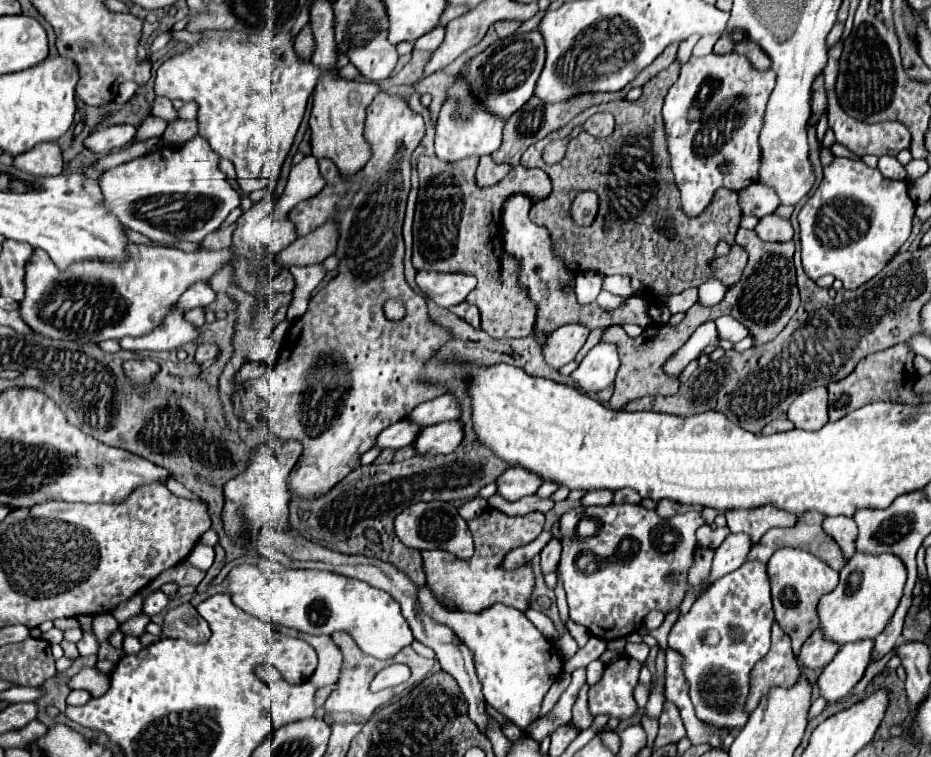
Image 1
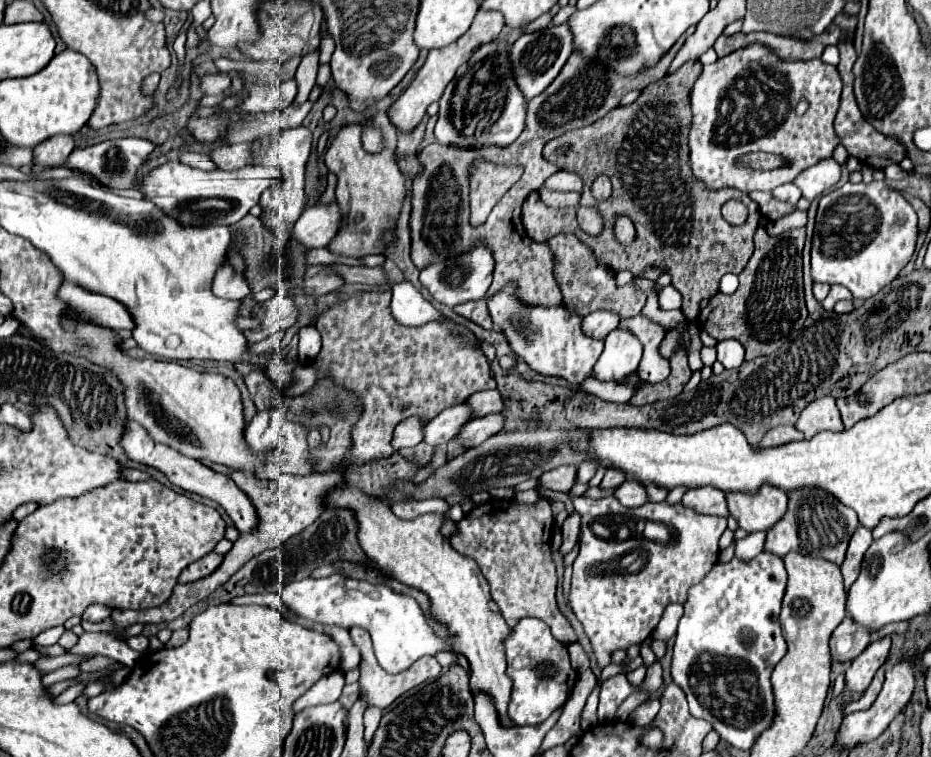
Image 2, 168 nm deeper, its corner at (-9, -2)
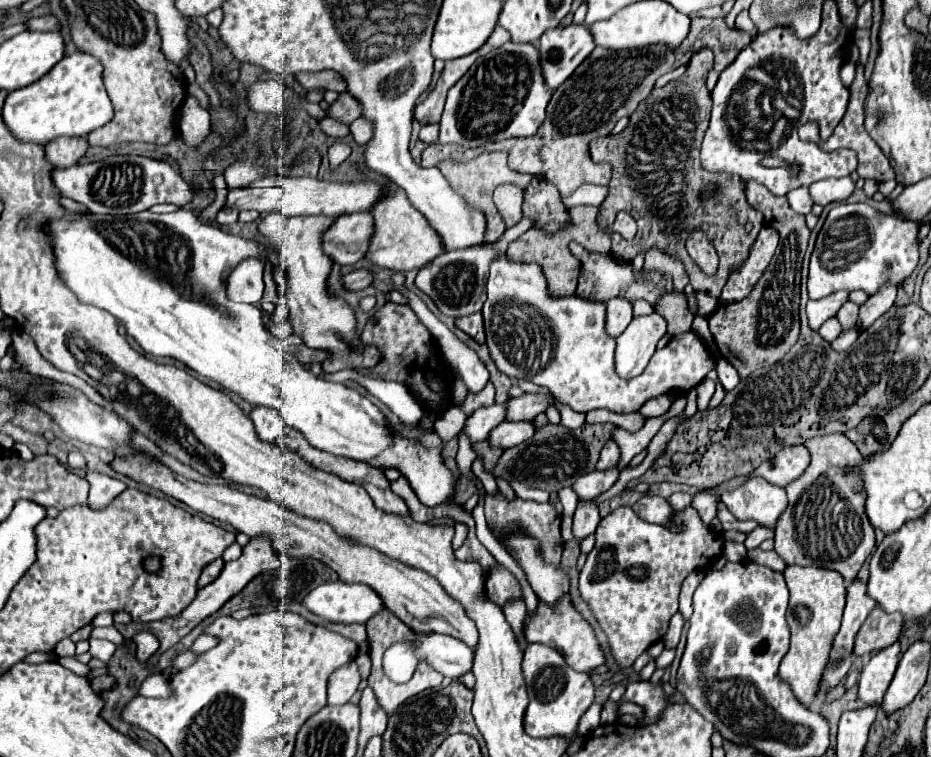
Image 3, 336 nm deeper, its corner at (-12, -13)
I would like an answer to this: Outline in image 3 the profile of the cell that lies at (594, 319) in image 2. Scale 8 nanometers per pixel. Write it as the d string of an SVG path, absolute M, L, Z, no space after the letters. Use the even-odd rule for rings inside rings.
M616 298L606 304L606 334L616 338L632 322L632 304L624 298Z

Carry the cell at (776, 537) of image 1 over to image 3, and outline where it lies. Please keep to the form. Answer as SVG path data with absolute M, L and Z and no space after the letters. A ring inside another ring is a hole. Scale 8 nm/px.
M840 432L828 436L814 436L804 442L810 450L810 464L800 478L786 486L788 508L774 528L774 550L786 564L816 566L816 536L818 536L818 568L836 570L846 582L856 578L864 560L876 546L874 528L864 514L864 498L852 490L850 482L840 474L844 464L860 464L862 454Z

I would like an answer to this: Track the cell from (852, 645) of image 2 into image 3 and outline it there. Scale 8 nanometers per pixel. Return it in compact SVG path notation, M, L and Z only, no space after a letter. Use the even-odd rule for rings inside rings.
M874 608L856 634L854 654L864 656L864 654L872 654L894 644L900 636L902 624L904 622L900 622L896 614L880 614L880 610Z

